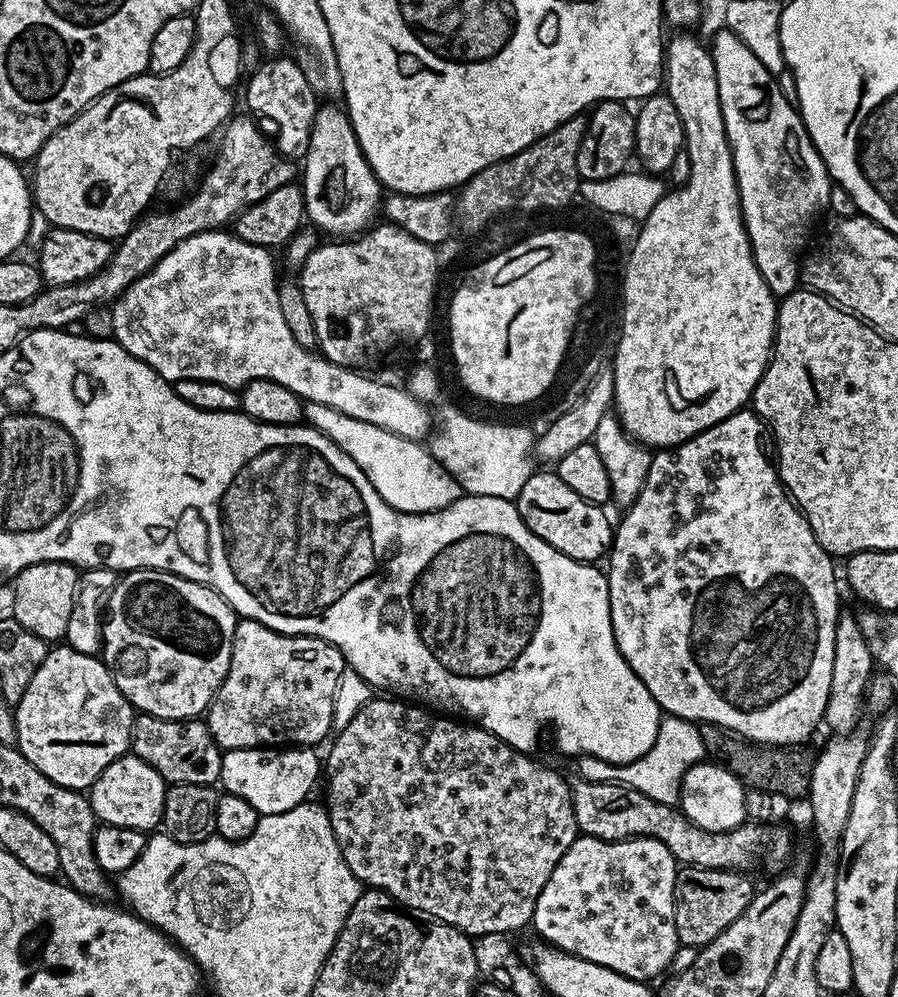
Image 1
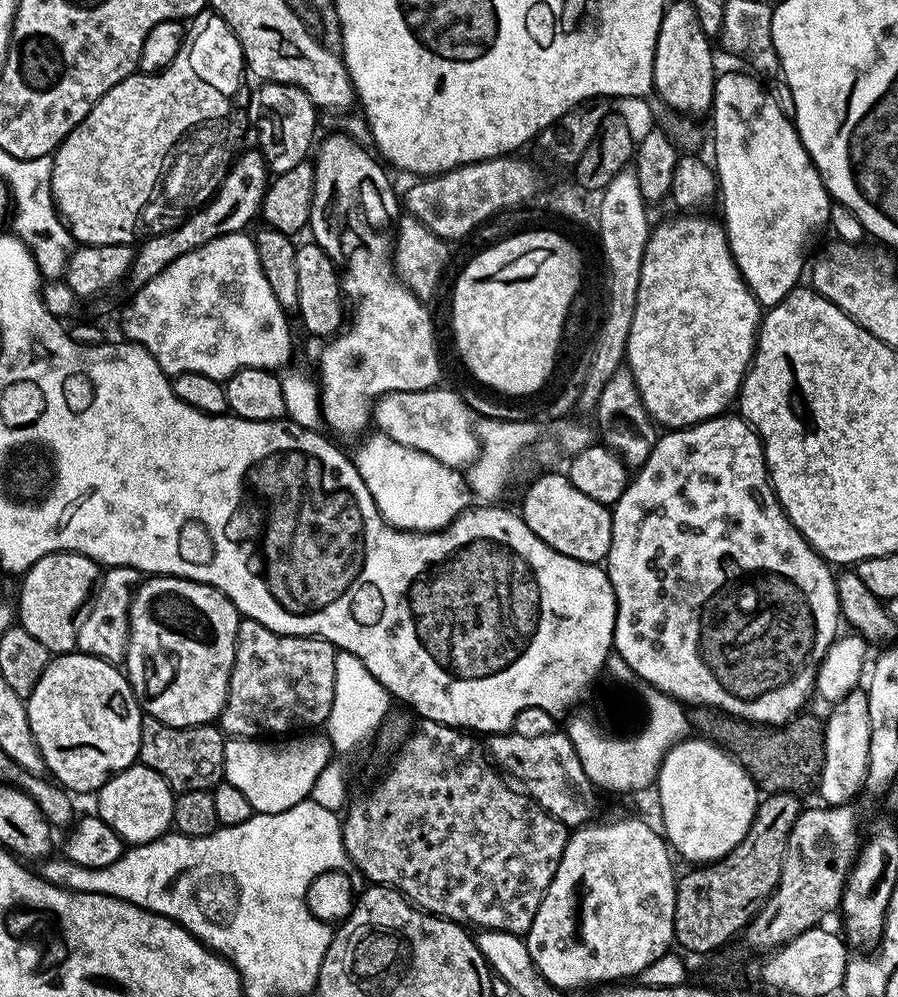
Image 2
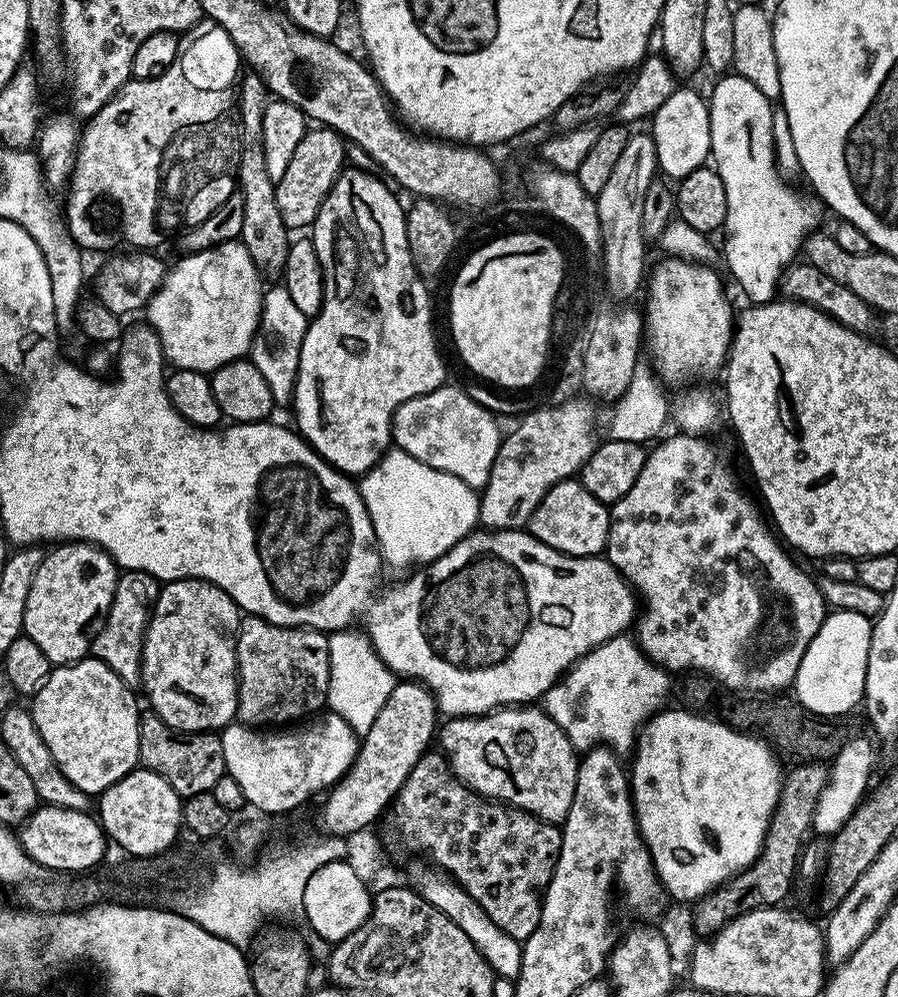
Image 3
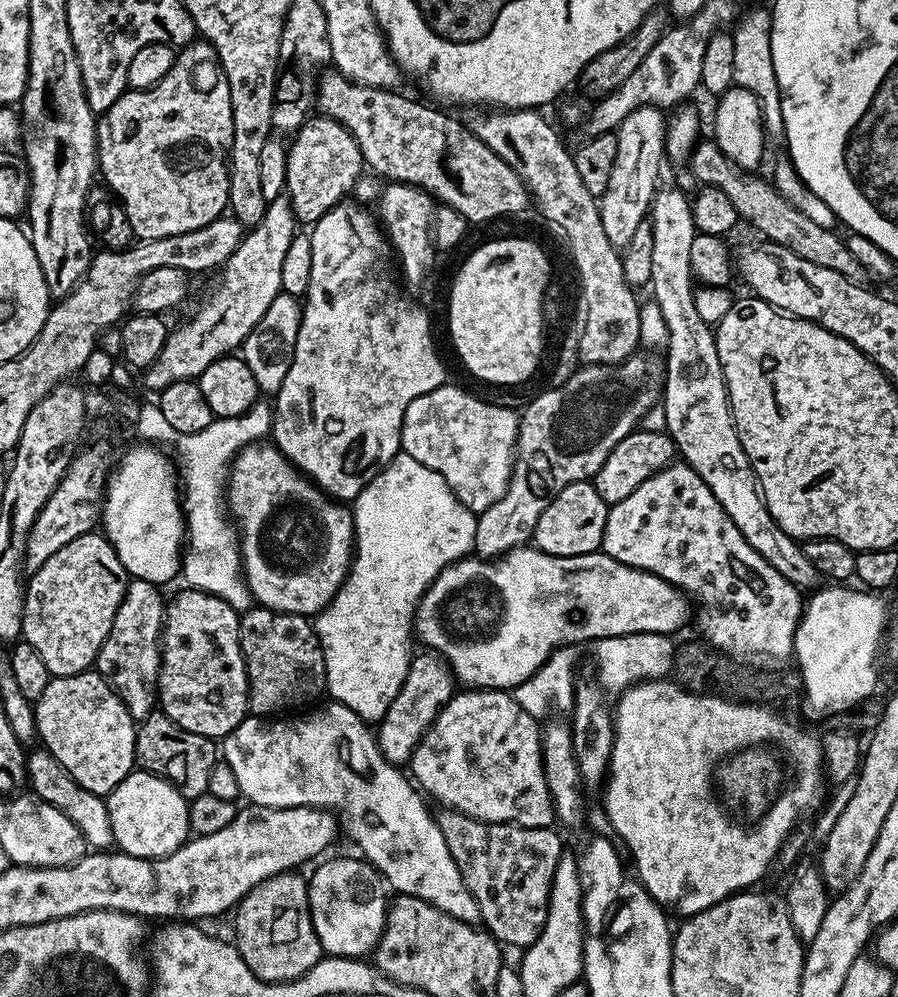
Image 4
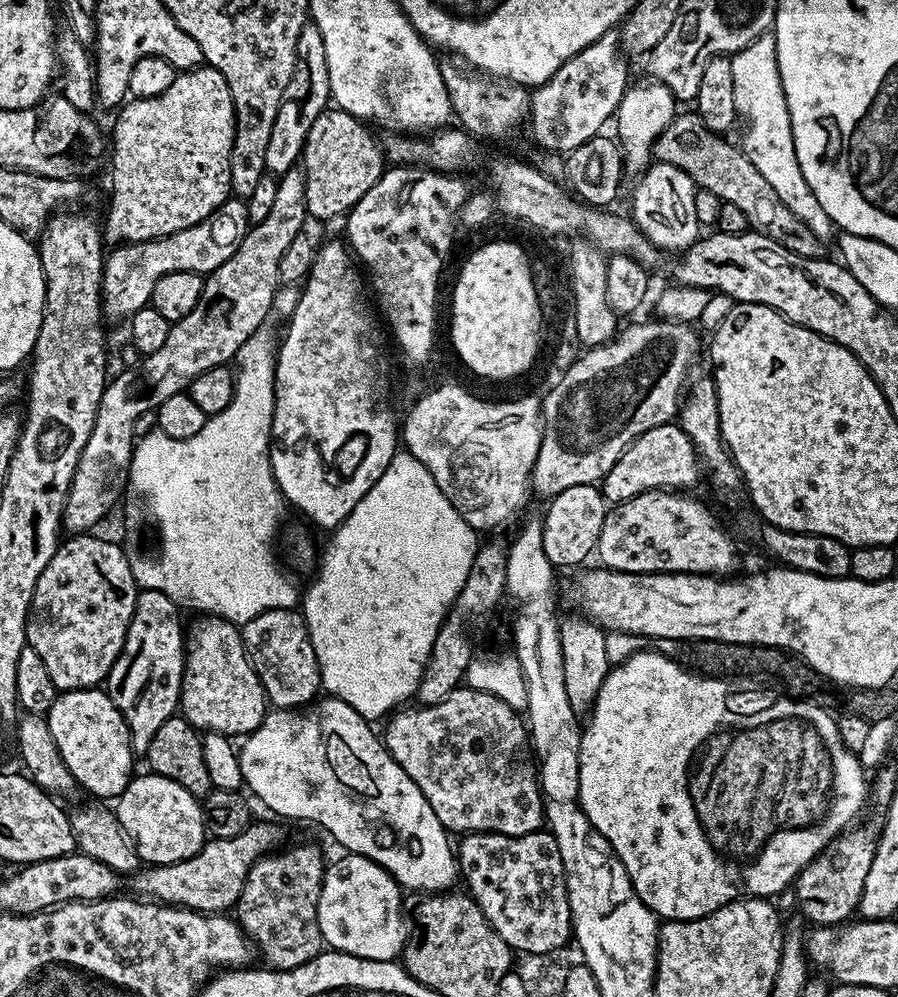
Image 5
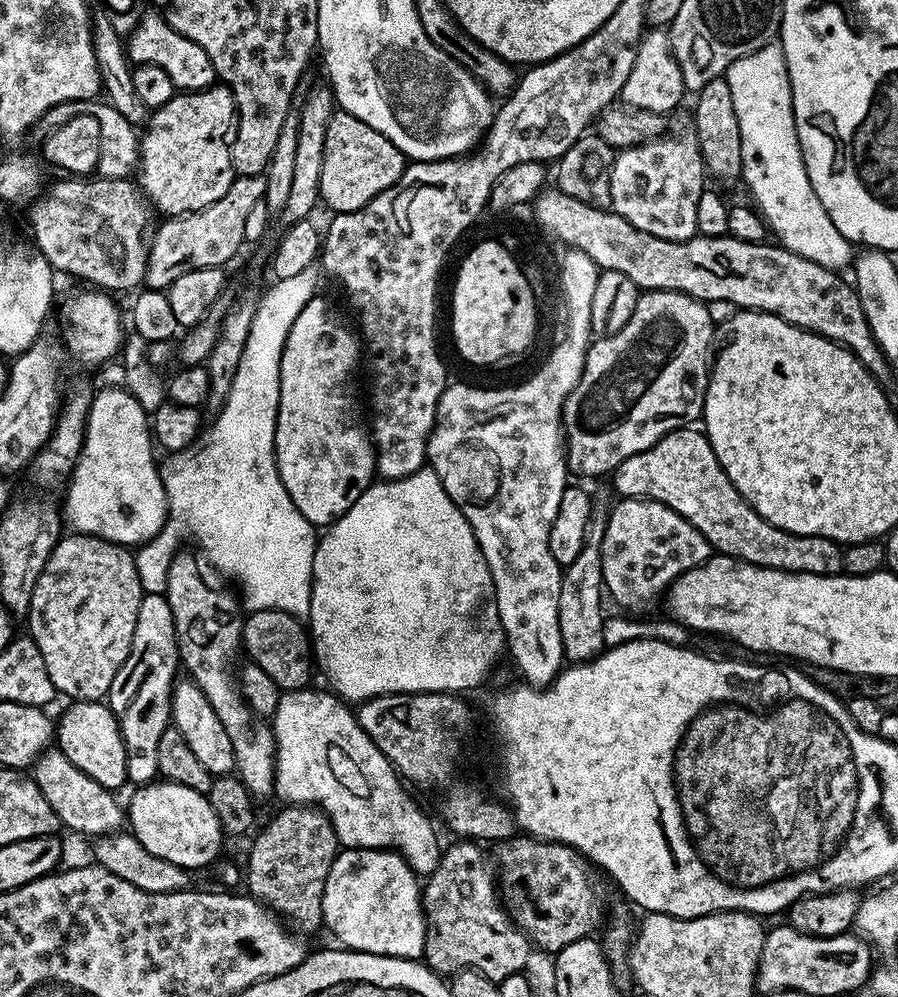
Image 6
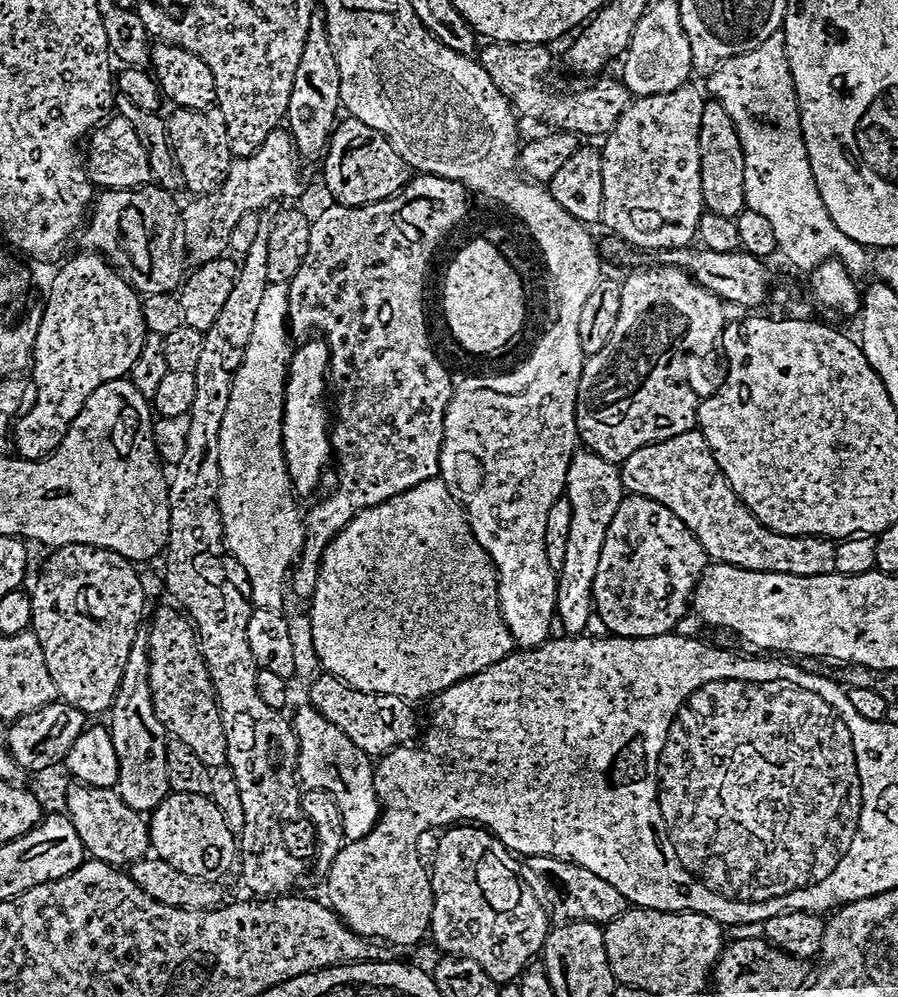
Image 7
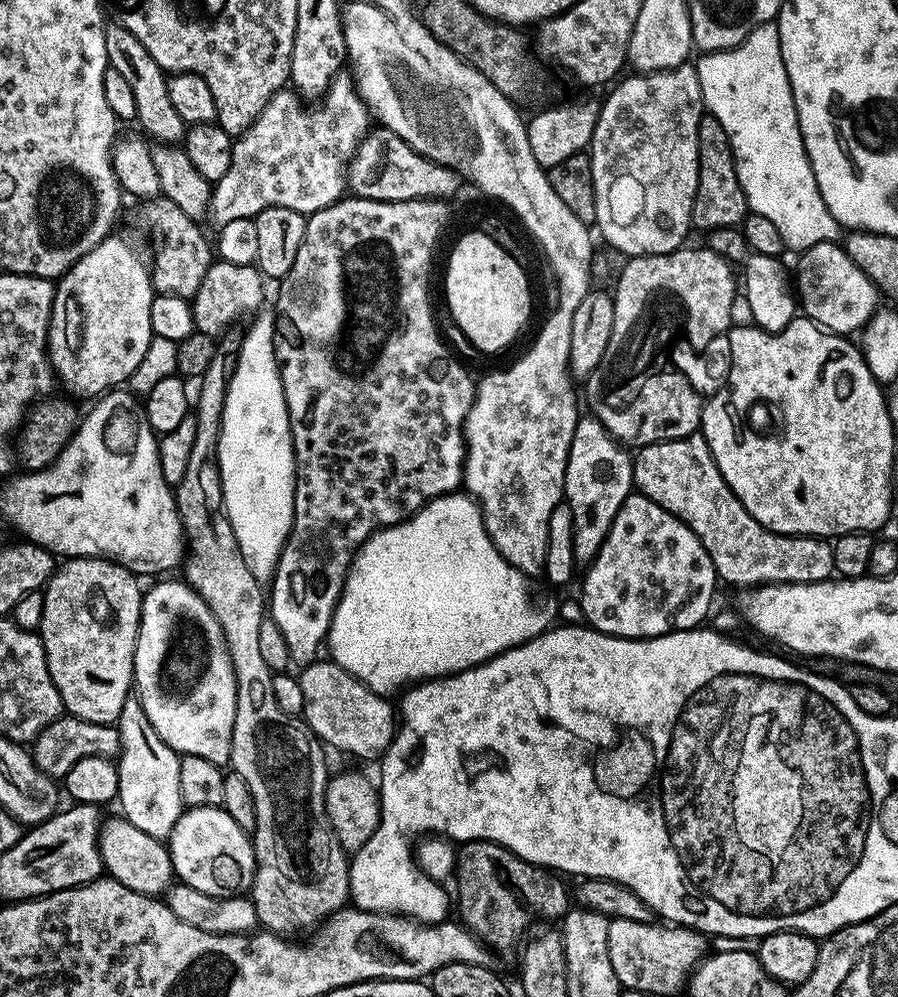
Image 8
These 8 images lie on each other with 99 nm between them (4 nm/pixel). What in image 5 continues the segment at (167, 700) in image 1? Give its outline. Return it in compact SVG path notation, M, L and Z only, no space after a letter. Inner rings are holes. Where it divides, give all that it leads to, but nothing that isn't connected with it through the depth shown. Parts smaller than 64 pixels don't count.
M204 614L199 618L186 632L179 711L197 730L217 732L229 738L243 737L254 731L270 711L264 687L248 661L241 629L220 616Z

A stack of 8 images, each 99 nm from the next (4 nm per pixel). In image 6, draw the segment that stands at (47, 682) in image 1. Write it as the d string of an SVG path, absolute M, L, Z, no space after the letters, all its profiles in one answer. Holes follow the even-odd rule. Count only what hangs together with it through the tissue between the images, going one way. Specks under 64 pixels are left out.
M82 700L69 705L64 717L58 720L60 751L66 754L66 758L70 758L70 762L74 762L74 766L78 766L78 770L82 770L82 774L90 774L90 778L94 778L94 782L103 788L117 790L116 788L122 787L128 780L126 750L116 715L104 702Z

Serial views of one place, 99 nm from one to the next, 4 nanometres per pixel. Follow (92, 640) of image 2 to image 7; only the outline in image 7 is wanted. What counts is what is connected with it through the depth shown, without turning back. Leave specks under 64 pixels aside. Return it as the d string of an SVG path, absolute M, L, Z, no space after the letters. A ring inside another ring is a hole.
M151 703L134 704L131 708L120 712L116 721L110 724L114 750L118 758L118 778L115 791L126 802L128 808L141 814L151 813L153 808L169 795L168 779L166 778L166 730L156 717Z

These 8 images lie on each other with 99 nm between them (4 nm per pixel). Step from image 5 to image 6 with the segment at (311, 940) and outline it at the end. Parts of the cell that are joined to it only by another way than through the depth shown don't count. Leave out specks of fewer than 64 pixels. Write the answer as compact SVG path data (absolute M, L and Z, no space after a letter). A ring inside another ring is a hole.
M313 805L284 806L252 844L248 864L244 867L247 891L264 907L290 922L292 920L298 927L308 932L320 930L326 878L339 851L336 831L324 812Z

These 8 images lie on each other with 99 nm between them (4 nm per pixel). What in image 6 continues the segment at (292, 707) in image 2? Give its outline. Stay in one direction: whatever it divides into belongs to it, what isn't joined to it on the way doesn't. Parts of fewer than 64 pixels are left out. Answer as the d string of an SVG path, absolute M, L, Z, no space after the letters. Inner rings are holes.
M271 608L253 612L244 621L243 651L248 651L251 663L266 670L270 678L284 692L296 692L309 687L314 672L314 653L310 647L310 636L305 625L289 612L279 612Z

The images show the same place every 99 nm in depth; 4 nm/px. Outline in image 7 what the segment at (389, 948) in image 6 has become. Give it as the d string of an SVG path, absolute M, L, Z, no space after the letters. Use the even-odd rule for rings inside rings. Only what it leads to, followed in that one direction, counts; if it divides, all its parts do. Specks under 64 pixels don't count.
M410 810L381 811L372 831L361 840L351 841L357 868L348 868L347 851L337 855L328 876L332 877L328 880L327 899L336 915L357 936L389 940L392 944L416 944L426 936L420 923L425 923L425 912L432 907L432 890L429 869L420 868L416 857L416 839L428 831Z

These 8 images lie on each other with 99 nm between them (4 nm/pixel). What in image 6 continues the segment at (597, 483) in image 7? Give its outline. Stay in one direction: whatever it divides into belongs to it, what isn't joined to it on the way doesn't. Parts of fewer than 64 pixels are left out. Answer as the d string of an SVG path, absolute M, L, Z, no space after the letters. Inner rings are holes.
M600 506L593 507L582 550L578 558L574 558L574 562L566 565L560 578L558 630L562 634L565 661L572 664L583 664L585 660L593 660L606 648L604 642L606 611L604 612L603 606L600 605L600 592L602 596L604 588L600 543L604 541L604 531L607 525L608 512L600 509Z

